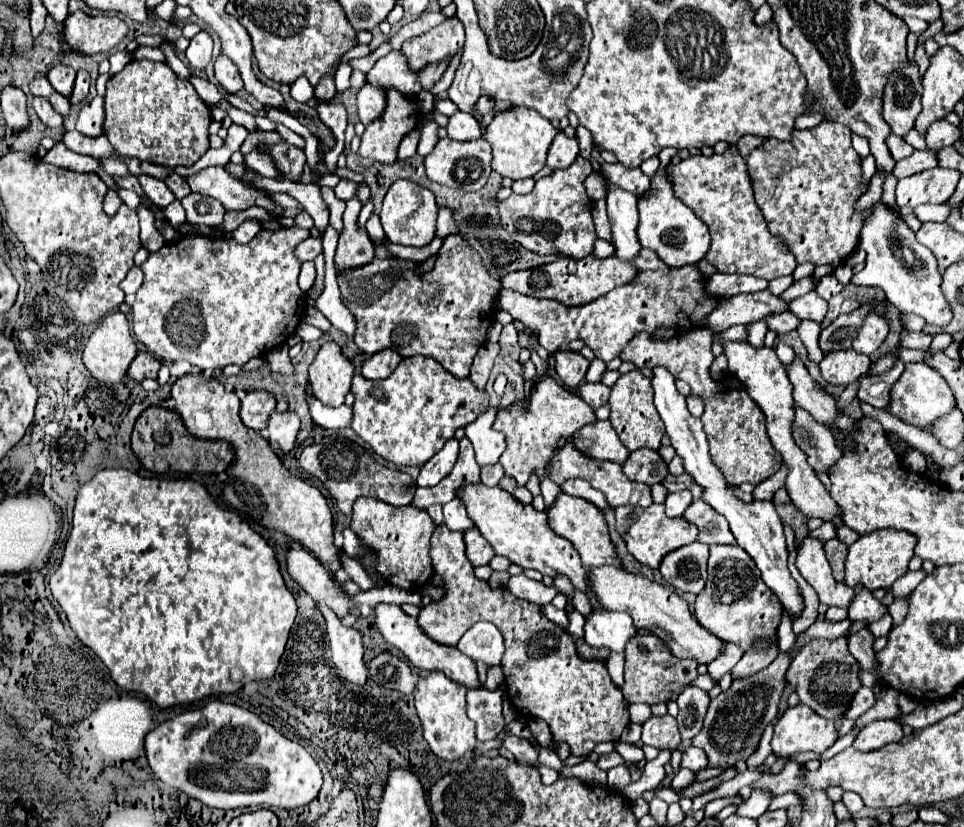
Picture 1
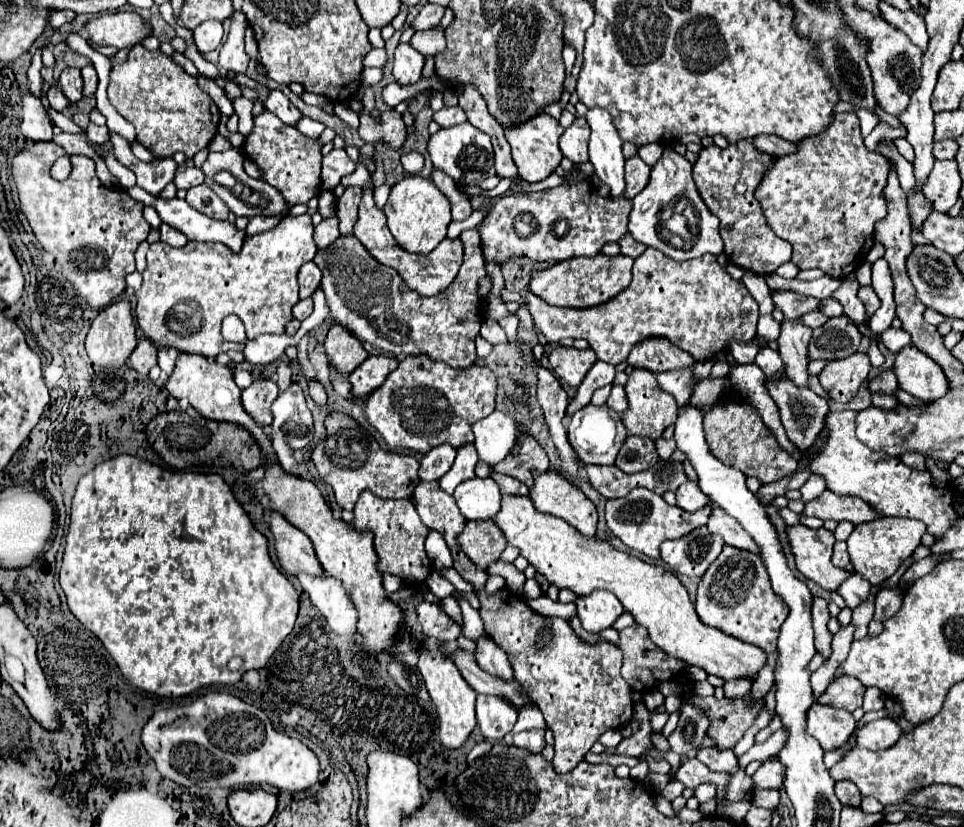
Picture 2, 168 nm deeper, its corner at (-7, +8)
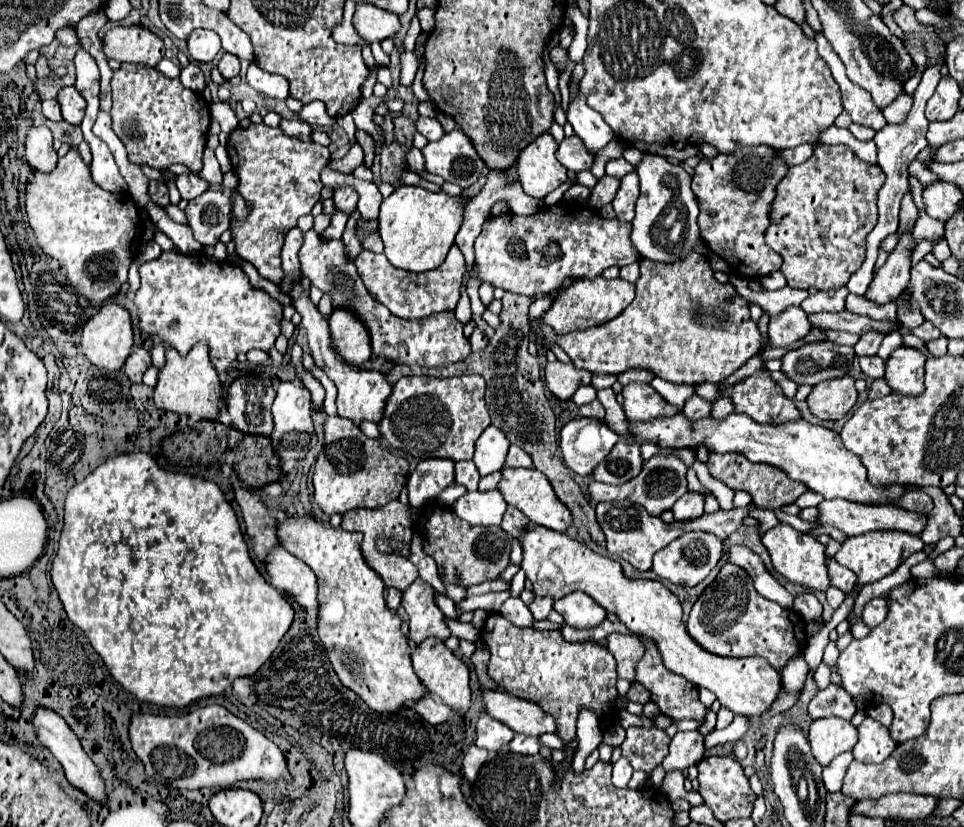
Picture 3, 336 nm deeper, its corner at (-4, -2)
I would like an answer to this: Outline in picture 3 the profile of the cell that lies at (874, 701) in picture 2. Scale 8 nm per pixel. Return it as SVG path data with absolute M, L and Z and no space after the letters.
M867 713L865 714L865 719L857 727L859 741L853 747L853 755L857 761L881 763L895 751L897 743L891 739L887 727L883 727L879 721L875 721Z

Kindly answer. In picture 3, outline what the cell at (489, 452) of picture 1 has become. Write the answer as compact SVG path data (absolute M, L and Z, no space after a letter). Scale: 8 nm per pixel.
M489 425L481 433L481 437L477 439L475 457L473 457L481 477L485 477L485 475L489 475L493 471L499 471L503 467L509 445L511 445L509 439L495 425Z

